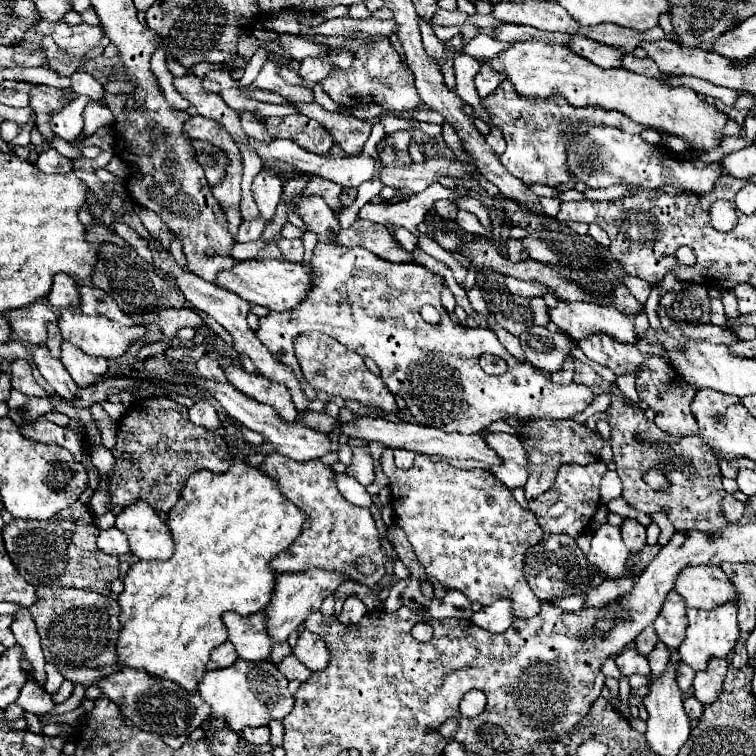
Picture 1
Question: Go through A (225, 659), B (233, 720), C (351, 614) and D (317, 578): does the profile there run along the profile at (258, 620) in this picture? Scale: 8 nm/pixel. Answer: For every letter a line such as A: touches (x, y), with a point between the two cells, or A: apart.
A: touches (234, 647)
B: touches (252, 660)
C: apart
D: touches (267, 627)

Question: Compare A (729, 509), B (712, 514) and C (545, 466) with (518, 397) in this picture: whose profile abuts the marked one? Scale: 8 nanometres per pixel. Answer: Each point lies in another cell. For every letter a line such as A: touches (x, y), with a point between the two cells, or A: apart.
A: apart
B: touches (586, 386)
C: touches (549, 418)

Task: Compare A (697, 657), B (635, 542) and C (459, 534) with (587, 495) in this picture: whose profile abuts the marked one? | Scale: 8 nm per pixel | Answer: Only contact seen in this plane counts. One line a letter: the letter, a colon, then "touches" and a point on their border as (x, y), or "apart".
A: apart
B: apart
C: touches (536, 521)

